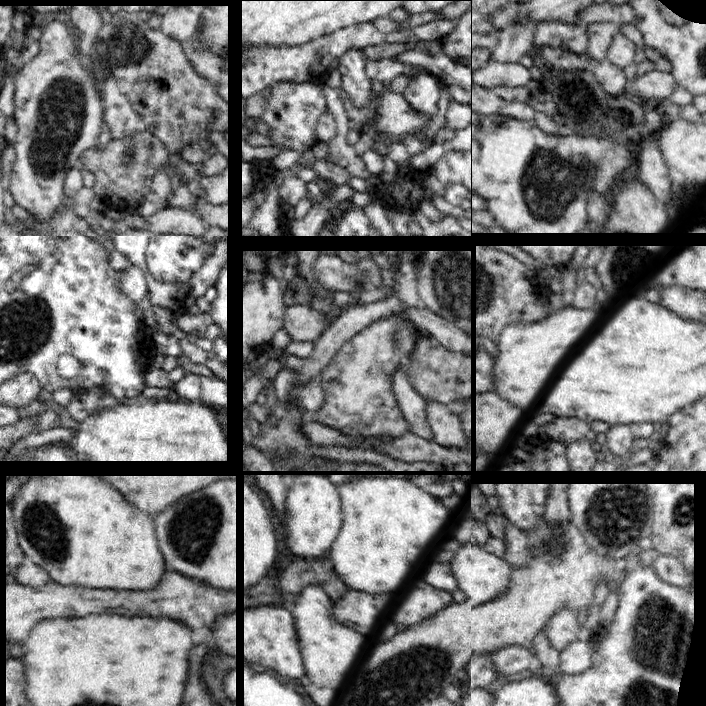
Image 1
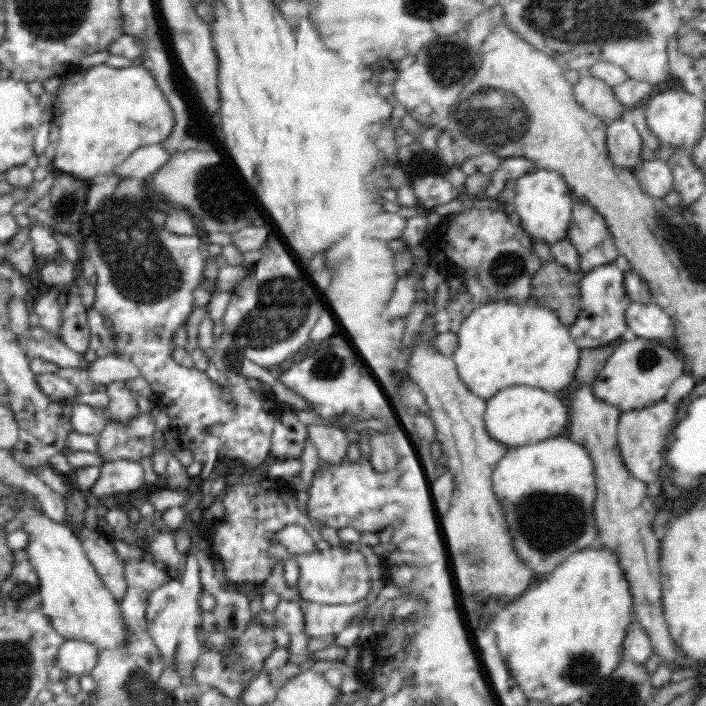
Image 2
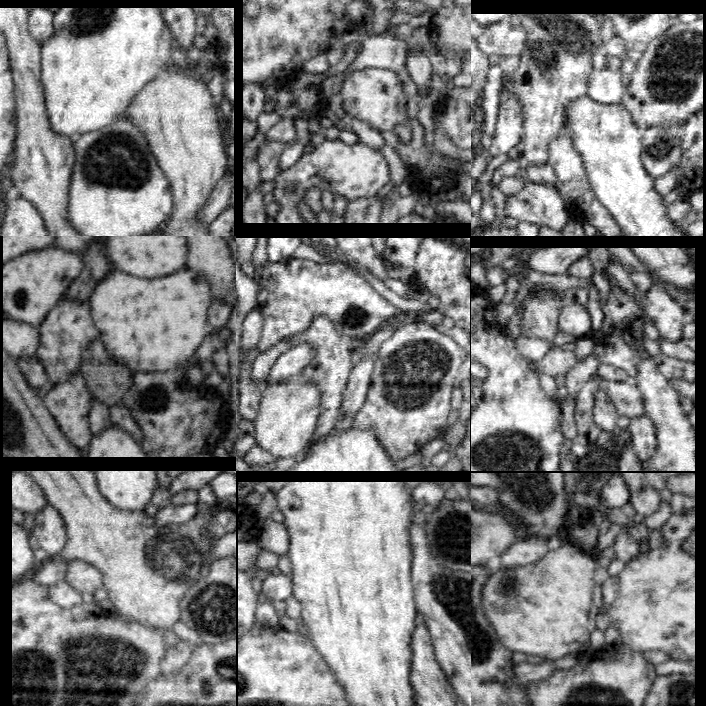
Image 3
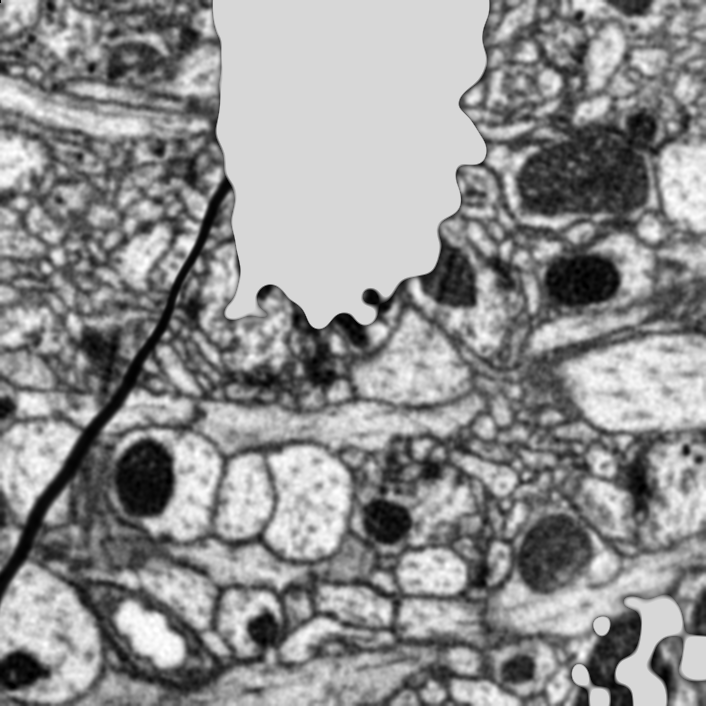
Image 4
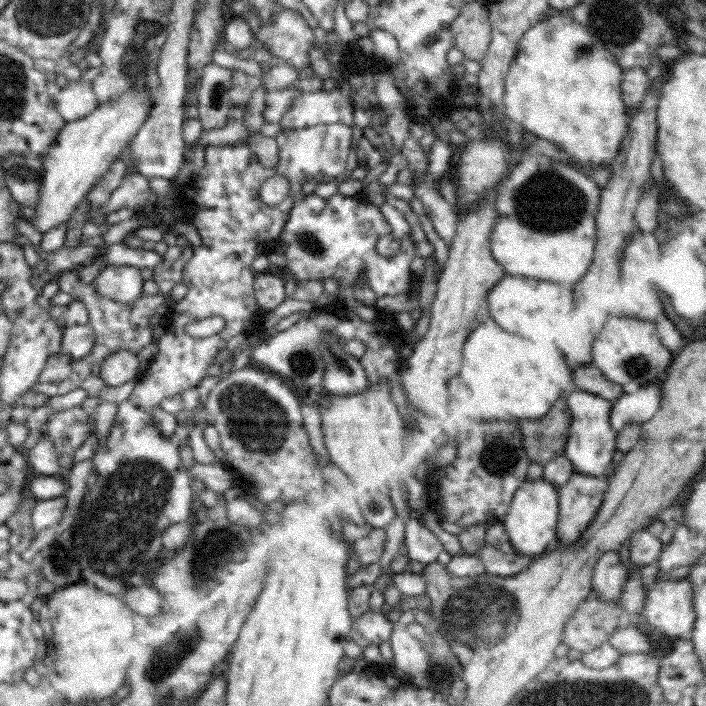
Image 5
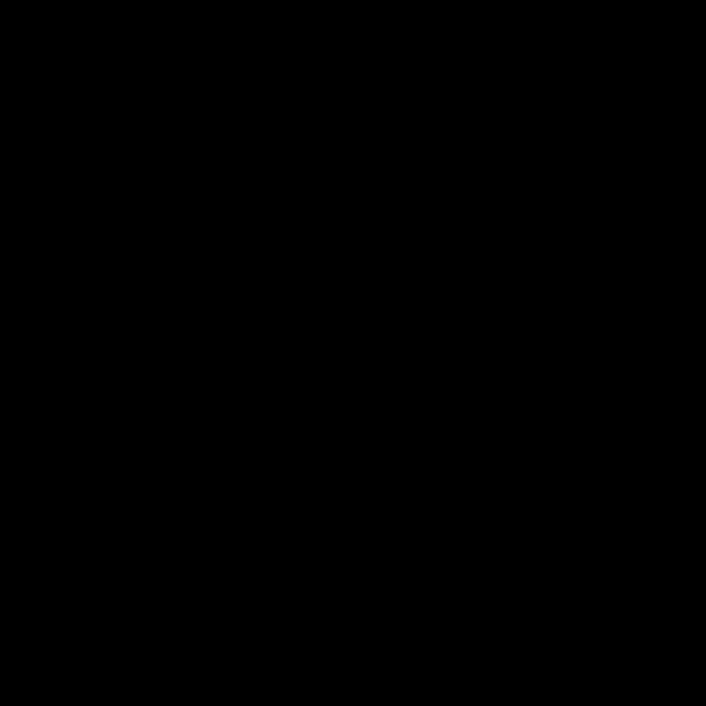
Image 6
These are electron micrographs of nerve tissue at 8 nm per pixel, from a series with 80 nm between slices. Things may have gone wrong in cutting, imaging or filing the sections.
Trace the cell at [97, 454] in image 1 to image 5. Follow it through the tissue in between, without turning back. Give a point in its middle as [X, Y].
[459, 303]

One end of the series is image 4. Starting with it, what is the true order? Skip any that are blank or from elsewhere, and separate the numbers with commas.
4, 5, 2, 3, 1

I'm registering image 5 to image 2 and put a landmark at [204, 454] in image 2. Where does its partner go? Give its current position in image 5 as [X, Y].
[195, 305]

